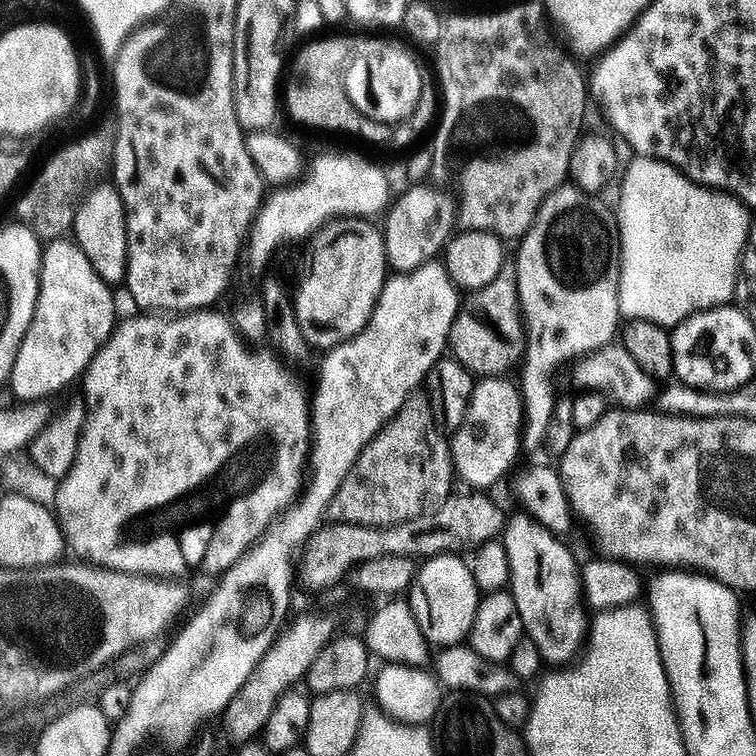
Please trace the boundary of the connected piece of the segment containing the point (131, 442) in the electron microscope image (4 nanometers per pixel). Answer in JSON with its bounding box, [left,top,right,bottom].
[54,310,314,566]

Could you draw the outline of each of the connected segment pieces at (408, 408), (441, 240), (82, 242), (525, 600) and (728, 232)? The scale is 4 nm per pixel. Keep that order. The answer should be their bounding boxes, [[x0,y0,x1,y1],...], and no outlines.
[[328,394,454,524],[384,184,458,273],[74,182,128,286],[502,514,590,666],[618,158,754,330]]

